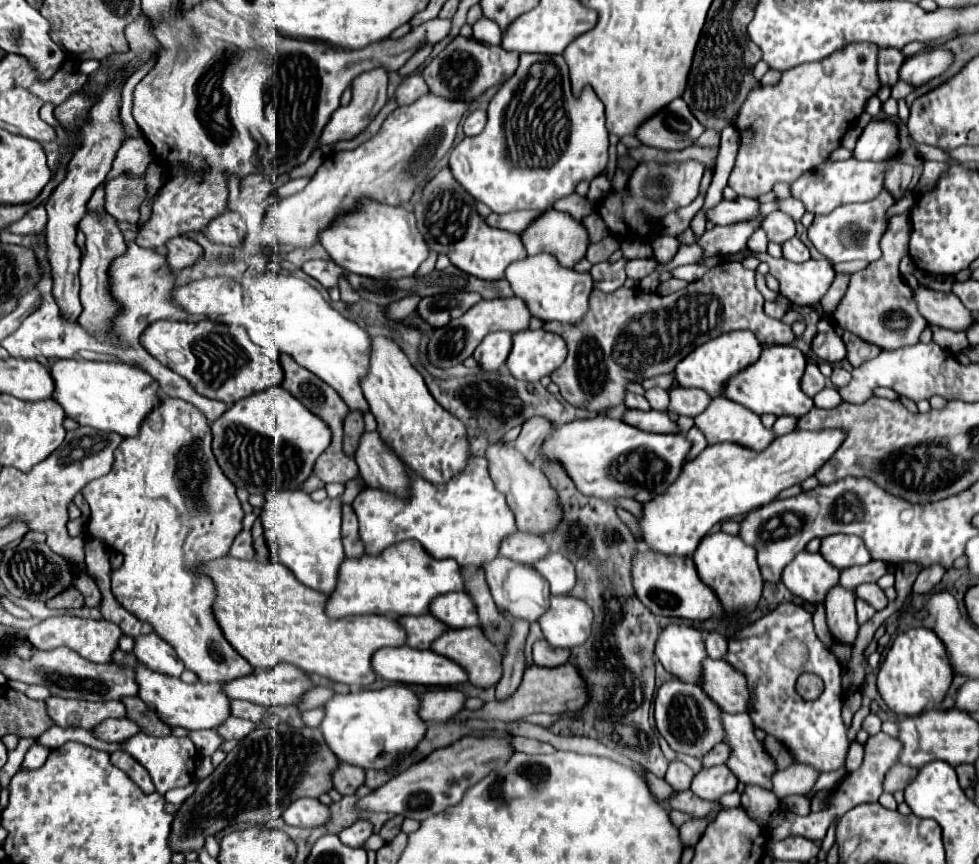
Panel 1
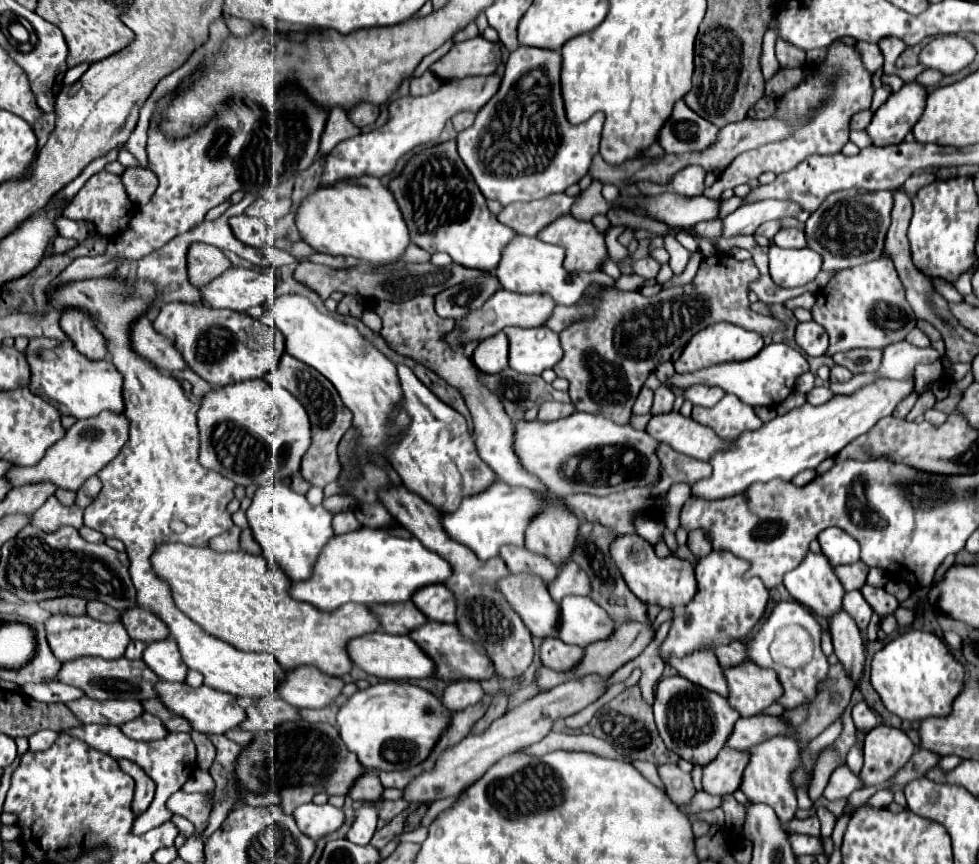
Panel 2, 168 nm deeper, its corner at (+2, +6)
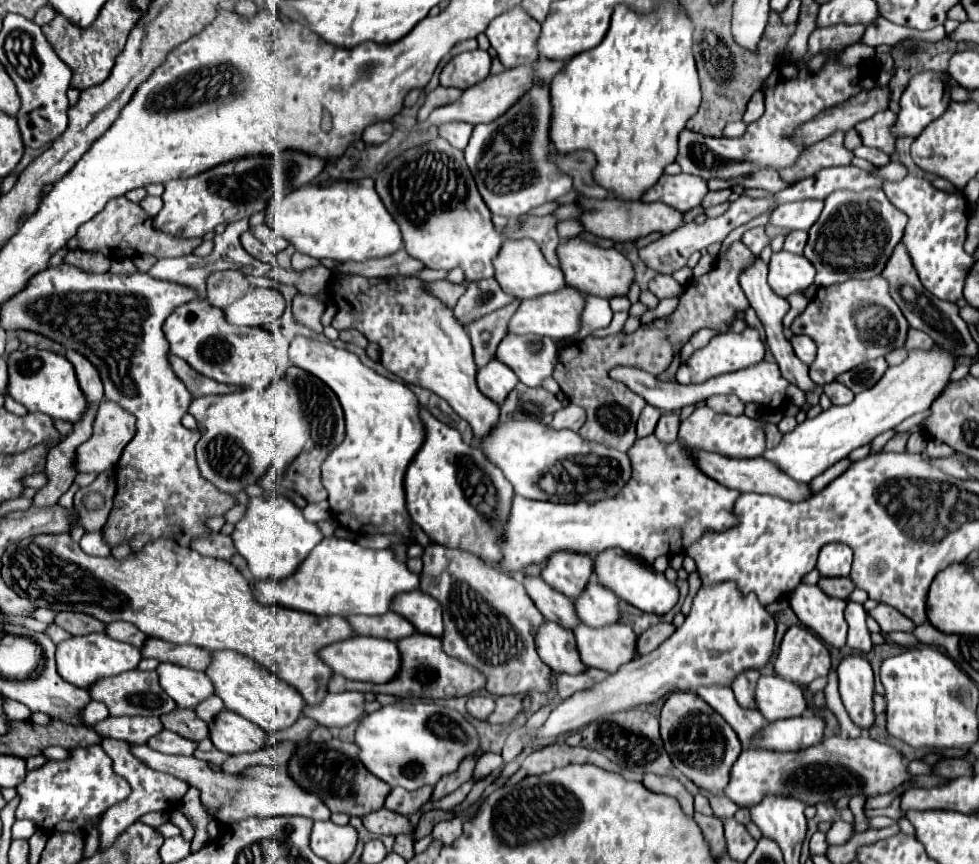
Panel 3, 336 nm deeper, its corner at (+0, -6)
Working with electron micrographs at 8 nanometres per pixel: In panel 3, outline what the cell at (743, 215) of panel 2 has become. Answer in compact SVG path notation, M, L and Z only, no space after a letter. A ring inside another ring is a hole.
M794 201L794 203L782 203L774 213L770 223L784 227L784 229L810 229L816 219L820 217L820 211L824 207L824 201Z

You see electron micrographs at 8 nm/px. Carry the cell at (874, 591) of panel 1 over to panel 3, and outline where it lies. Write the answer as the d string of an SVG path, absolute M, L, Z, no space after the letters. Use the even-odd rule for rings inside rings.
M876 605L870 613L870 617L876 619L876 623L880 625L880 629L884 633L892 633L892 631L906 631L912 633L914 631L914 621L906 619L902 613L898 613L894 607L886 607L886 605Z

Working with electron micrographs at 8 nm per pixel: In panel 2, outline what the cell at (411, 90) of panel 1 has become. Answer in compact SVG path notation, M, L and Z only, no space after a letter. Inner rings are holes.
M426 71L422 77L412 77L410 79L410 95L426 95L438 89L438 85L442 85L442 81L432 73Z

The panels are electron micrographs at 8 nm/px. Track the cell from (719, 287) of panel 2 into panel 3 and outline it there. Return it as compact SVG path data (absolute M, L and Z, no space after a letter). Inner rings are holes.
M736 241L726 249L726 253L718 255L718 261L712 271L708 271L702 277L694 277L690 281L684 295L680 297L676 311L668 319L656 319L650 325L638 327L638 331L632 335L616 333L604 339L586 337L582 341L568 345L566 349L560 349L558 363L554 369L554 379L558 381L560 389L564 391L570 403L582 405L586 409L588 419L578 431L584 439L618 449L622 453L626 453L634 445L636 421L640 411L646 407L646 401L642 401L636 393L630 393L630 389L626 389L624 385L610 381L608 371L616 365L630 365L630 367L640 367L640 369L646 369L648 373L660 375L670 365L674 353L698 329L710 327L720 333L728 331L736 313L748 307L746 295L742 293L742 287L738 283L738 273L742 273L742 269L750 265L750 261L754 261L754 255L750 253L750 249L746 249L742 241Z

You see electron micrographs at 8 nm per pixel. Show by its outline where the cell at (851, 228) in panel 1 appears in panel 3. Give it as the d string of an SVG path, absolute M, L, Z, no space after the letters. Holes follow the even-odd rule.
M882 189L866 191L834 191L826 197L826 205L818 221L810 227L810 239L804 255L816 269L816 287L828 287L848 279L872 279L882 273L894 247L904 235L908 217L896 209Z

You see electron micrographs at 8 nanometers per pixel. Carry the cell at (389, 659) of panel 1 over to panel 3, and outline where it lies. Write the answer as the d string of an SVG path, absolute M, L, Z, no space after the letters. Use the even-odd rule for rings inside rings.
M350 637L344 641L338 641L334 645L326 645L320 649L318 657L338 675L344 675L346 679L354 681L370 681L370 683L382 683L390 681L390 677L396 677L398 665L400 665L400 653L396 643L386 641L386 639L376 639L376 637Z

